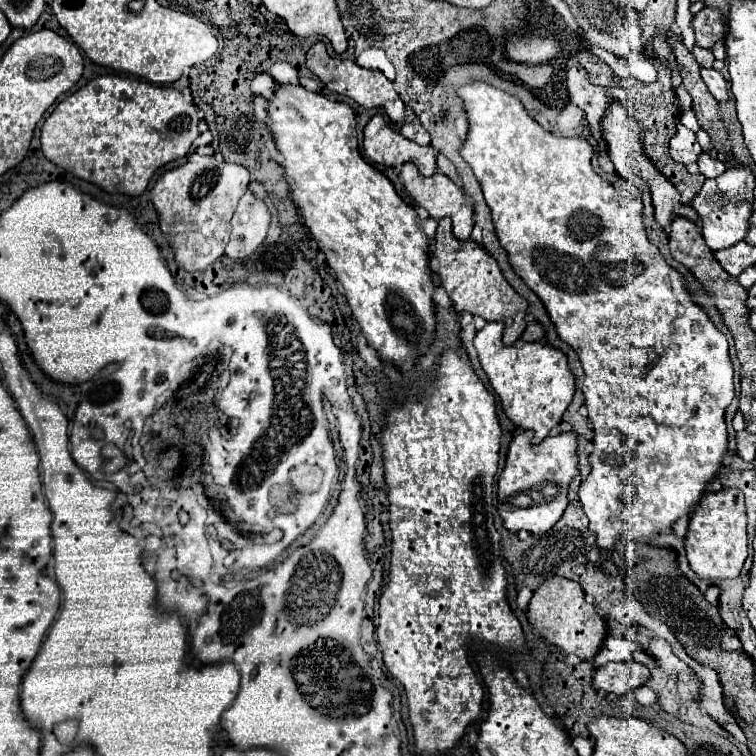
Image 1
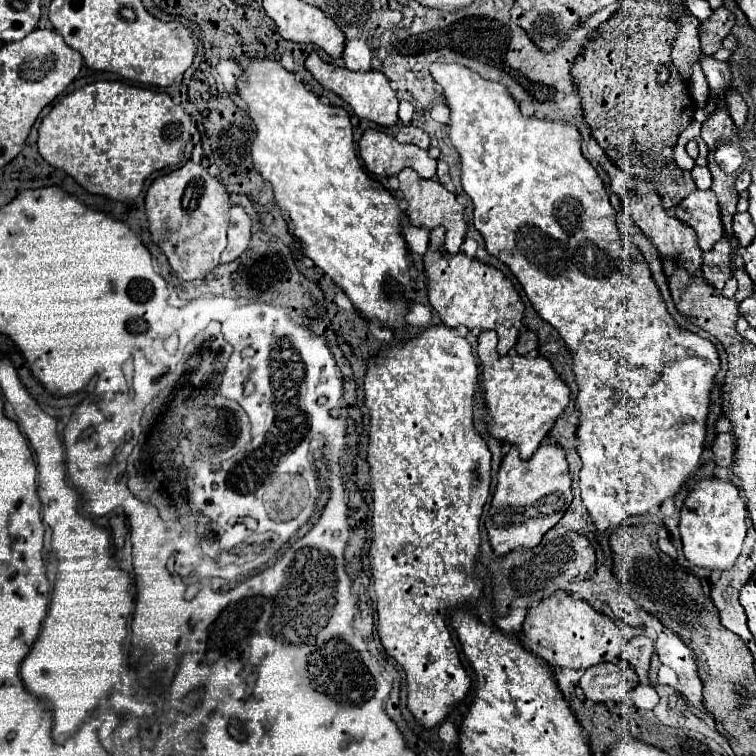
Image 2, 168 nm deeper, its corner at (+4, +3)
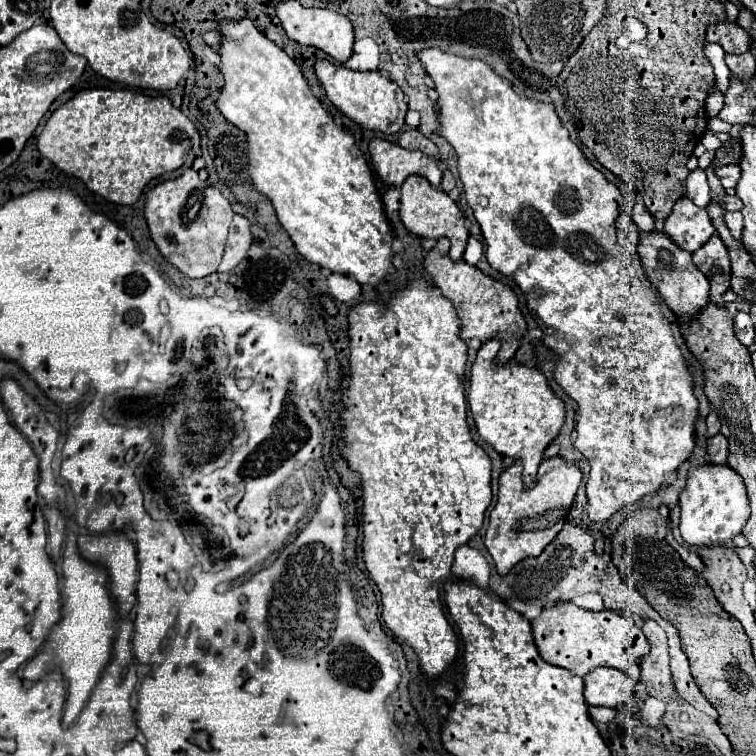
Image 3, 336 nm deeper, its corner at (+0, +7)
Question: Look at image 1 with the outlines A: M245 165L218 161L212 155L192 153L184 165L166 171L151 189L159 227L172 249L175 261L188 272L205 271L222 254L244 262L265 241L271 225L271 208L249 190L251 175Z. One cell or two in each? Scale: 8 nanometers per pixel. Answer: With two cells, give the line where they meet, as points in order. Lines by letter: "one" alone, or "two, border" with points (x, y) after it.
A: two, border (248, 189), (239, 198), (231, 216), (230, 233), (224, 247), (225, 253)

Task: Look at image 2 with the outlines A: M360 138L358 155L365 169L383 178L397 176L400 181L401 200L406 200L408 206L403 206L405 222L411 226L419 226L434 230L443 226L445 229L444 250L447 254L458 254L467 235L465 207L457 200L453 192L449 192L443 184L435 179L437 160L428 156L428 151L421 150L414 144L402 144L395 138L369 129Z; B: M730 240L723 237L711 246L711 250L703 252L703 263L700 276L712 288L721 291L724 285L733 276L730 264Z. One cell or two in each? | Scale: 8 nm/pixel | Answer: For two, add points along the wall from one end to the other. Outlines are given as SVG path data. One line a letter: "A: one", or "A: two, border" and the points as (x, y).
A: two, border (397, 175), (404, 167), (409, 167), (425, 179), (434, 178)
B: one

